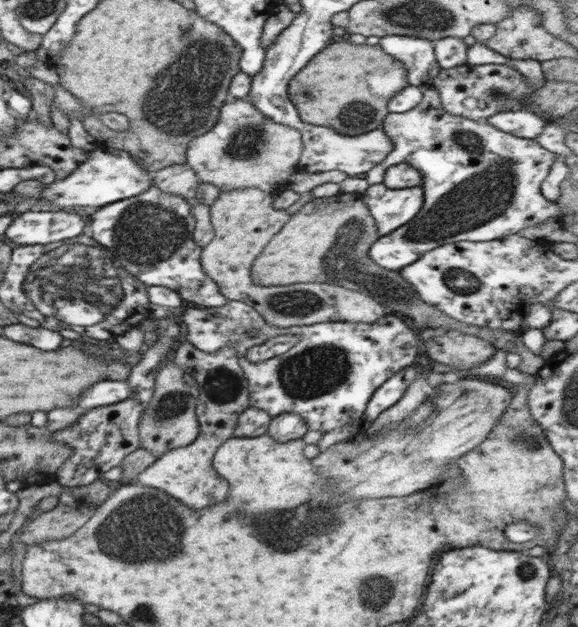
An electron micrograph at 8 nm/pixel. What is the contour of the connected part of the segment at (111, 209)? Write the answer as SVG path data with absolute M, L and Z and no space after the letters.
M151 186L148 191L108 205L99 206L90 214L89 232L86 240L99 246L114 258L116 267L121 267L146 286L164 286L176 292L183 300L197 307L217 308L226 303L226 298L218 291L200 265L201 247L191 238L195 219L190 213L190 204L176 194L166 193Z

